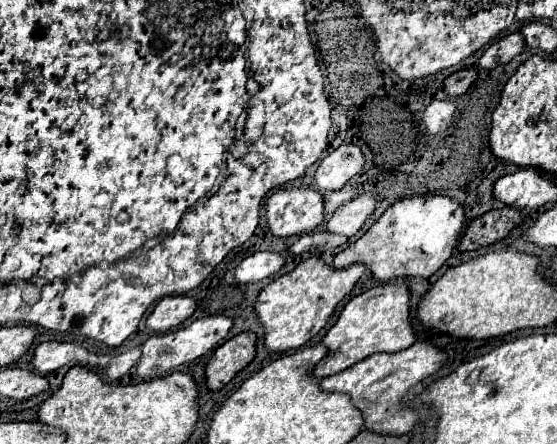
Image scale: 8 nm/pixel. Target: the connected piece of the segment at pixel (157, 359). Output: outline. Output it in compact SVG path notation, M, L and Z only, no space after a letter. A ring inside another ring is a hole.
M208 315L192 321L186 327L180 327L176 331L164 333L164 335L152 335L144 345L142 345L142 357L136 363L136 373L142 379L152 379L152 377L162 377L166 371L190 363L202 355L206 355L210 349L214 349L230 331L232 319L224 315Z

